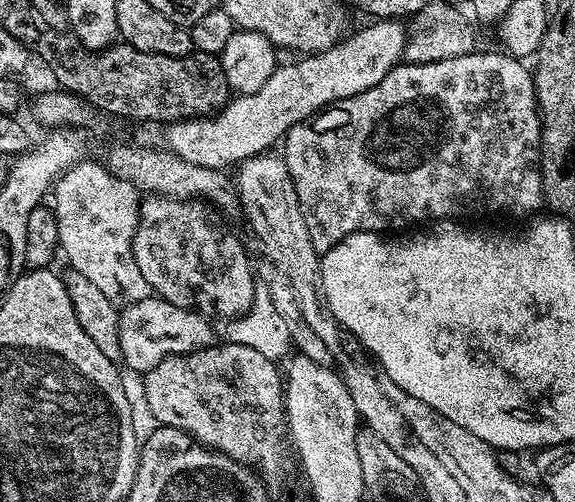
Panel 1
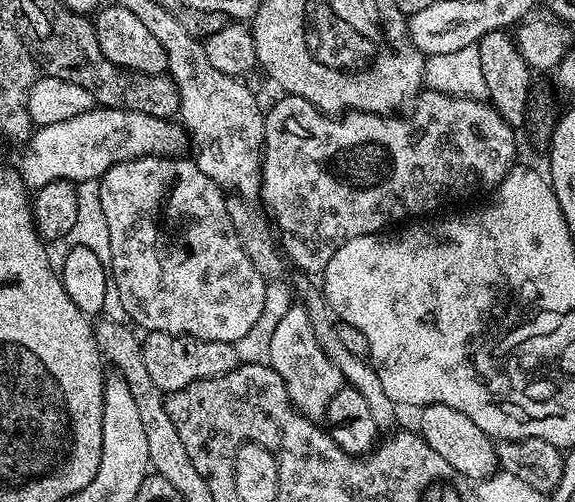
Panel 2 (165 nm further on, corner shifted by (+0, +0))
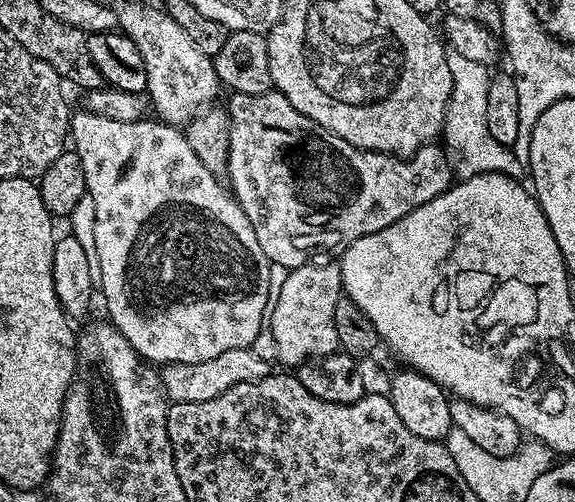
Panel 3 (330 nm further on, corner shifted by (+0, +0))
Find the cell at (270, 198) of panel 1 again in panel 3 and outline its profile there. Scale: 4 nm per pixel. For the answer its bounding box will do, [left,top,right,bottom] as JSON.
[118,4,222,125]

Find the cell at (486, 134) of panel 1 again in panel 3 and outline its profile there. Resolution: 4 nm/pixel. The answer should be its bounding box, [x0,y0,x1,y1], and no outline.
[226,90,454,270]

